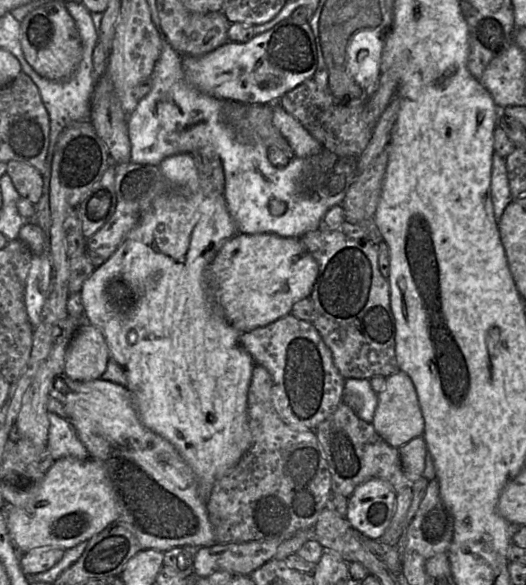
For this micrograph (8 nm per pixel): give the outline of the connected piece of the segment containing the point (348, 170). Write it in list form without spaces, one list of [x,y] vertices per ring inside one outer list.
[[[163,30],[158,32],[161,35],[162,49],[150,76],[151,90],[138,102],[128,120],[130,161],[158,166],[166,157],[211,148],[220,157],[223,165],[224,197],[237,234],[274,234],[284,238],[300,238],[308,232],[319,229],[324,215],[330,208],[341,205],[350,185],[357,178],[357,164],[354,161],[358,158],[340,158],[323,148],[315,156],[293,157],[285,167],[273,166],[267,156],[268,147],[264,143],[239,136],[227,122],[226,105],[239,102],[217,99],[202,94],[191,86],[182,69],[182,56],[172,48]]]

